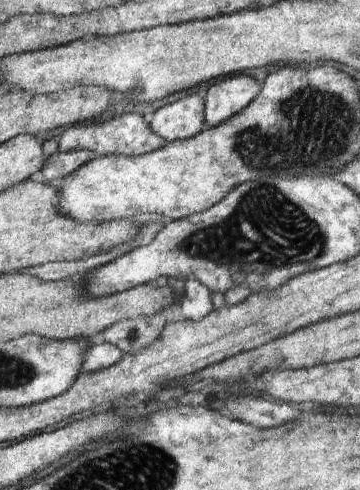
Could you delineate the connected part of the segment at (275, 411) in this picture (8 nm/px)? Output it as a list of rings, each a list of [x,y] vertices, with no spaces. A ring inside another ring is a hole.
[[[229,395],[225,399],[224,409],[227,409],[231,415],[235,415],[237,420],[251,423],[251,425],[261,427],[261,429],[277,427],[281,423],[293,421],[301,413],[292,404],[280,403],[266,397],[254,398],[252,396],[245,397],[245,395],[239,395],[239,397]]]

